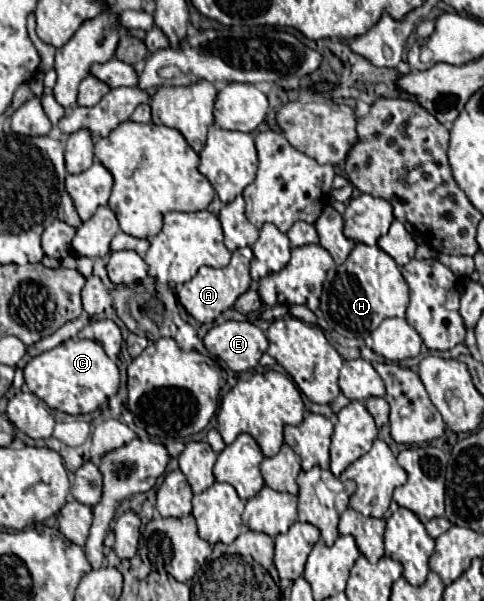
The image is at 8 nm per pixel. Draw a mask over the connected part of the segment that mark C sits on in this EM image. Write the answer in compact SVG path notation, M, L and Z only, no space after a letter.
M66 340L60 346L34 356L24 366L24 378L32 394L44 400L50 408L72 416L94 412L116 394L120 386L118 366L94 340Z

